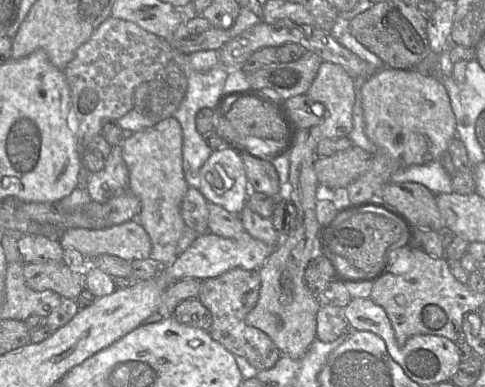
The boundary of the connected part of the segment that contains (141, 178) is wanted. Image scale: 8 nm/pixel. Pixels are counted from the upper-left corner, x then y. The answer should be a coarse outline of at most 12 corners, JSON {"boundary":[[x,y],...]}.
{"boundary":[[169,117],[123,139],[150,258],[173,263],[186,226],[183,134]]}

